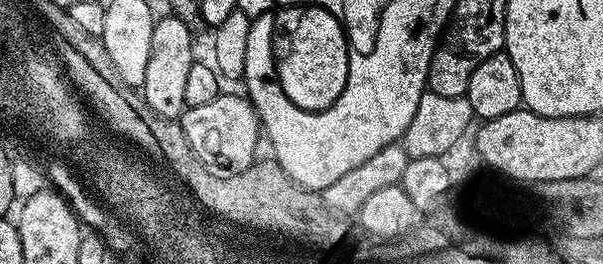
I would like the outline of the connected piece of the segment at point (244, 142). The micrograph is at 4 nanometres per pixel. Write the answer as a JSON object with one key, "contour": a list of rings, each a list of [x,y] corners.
{"contour":[[[221,94],[206,106],[187,108],[181,123],[193,154],[207,168],[220,174],[243,174],[256,163],[255,143],[261,140],[261,116],[245,97]]]}

